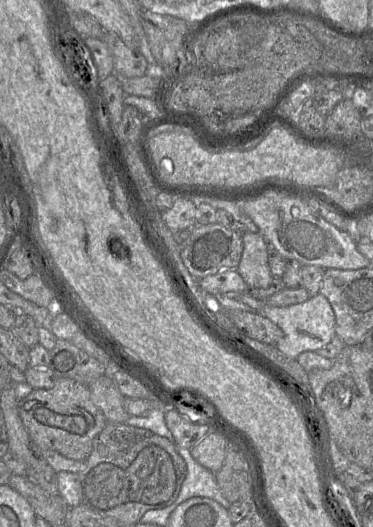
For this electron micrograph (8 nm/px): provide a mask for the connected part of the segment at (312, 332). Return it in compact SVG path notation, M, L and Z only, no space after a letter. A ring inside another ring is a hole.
M247 292L221 296L234 297L275 323L283 332L283 337L275 346L291 359L297 359L299 354L305 351L316 352L336 336L336 320L333 308L328 299L320 293L309 297L305 302L284 307L266 305L263 301L249 296Z

